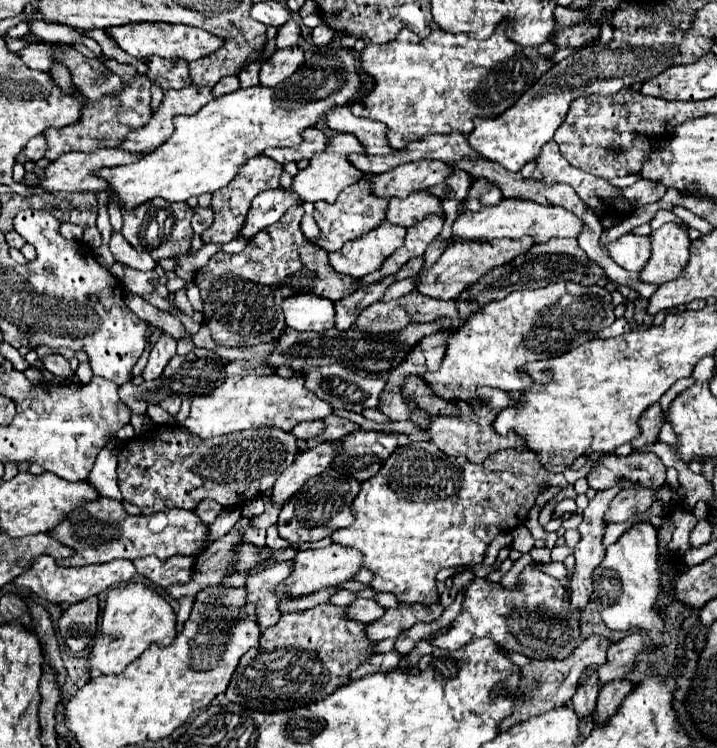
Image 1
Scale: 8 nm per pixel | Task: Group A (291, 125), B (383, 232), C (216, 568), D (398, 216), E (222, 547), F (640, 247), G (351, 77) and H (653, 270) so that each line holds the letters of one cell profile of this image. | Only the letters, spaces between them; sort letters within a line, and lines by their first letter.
A G
B
C E
D
F
H

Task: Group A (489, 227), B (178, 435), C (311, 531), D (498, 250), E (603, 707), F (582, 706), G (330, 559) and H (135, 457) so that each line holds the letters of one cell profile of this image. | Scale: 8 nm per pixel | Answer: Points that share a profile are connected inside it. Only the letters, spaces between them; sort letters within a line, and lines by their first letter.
A
B H
C
D
E
F
G

